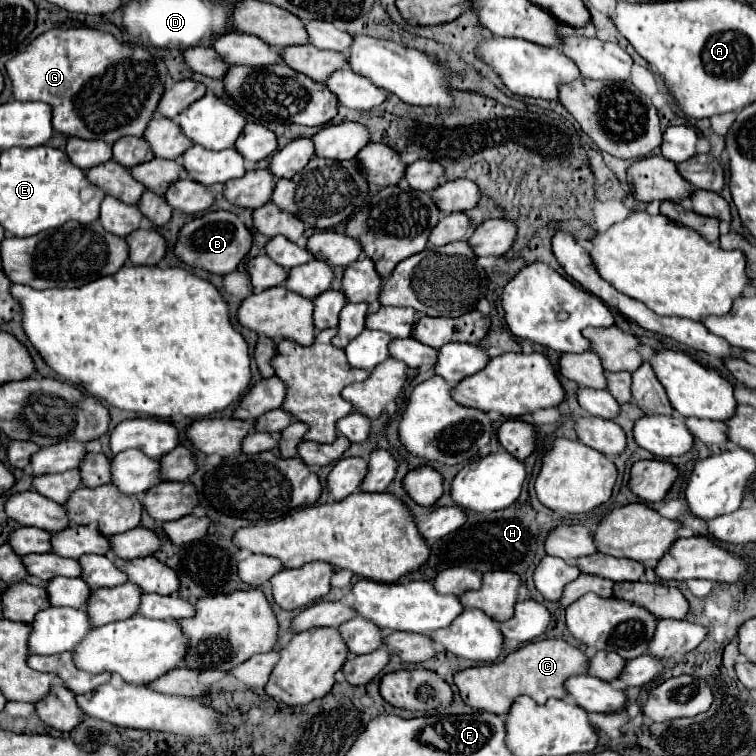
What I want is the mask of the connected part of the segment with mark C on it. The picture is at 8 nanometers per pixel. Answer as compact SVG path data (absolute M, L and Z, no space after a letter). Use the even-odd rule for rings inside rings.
M543 639L517 649L499 663L459 671L455 675L455 683L467 705L481 711L507 715L515 699L521 695L529 695L537 703L545 703L551 697L565 699L569 695L565 689L565 681L573 675L585 675L587 671L589 657L581 649L569 645L563 639Z

